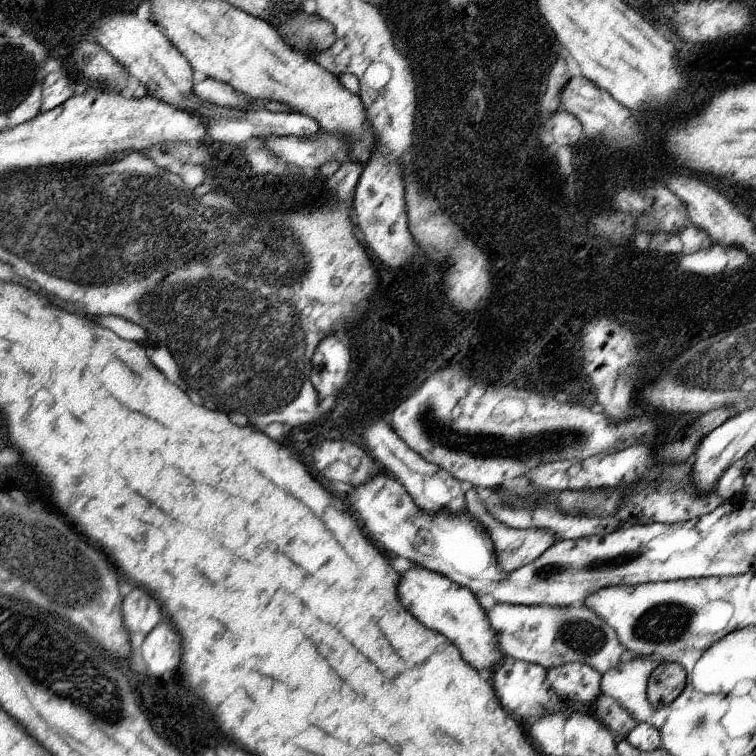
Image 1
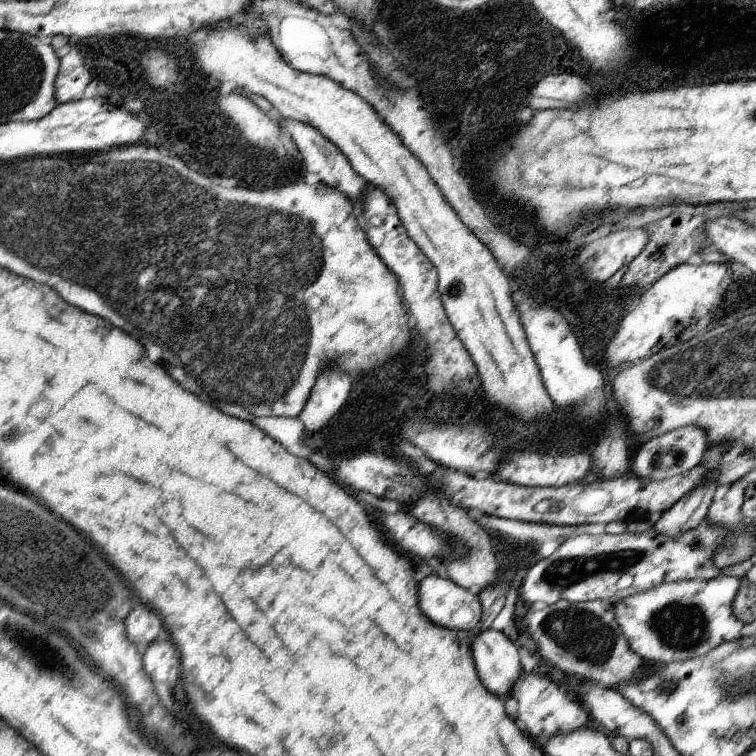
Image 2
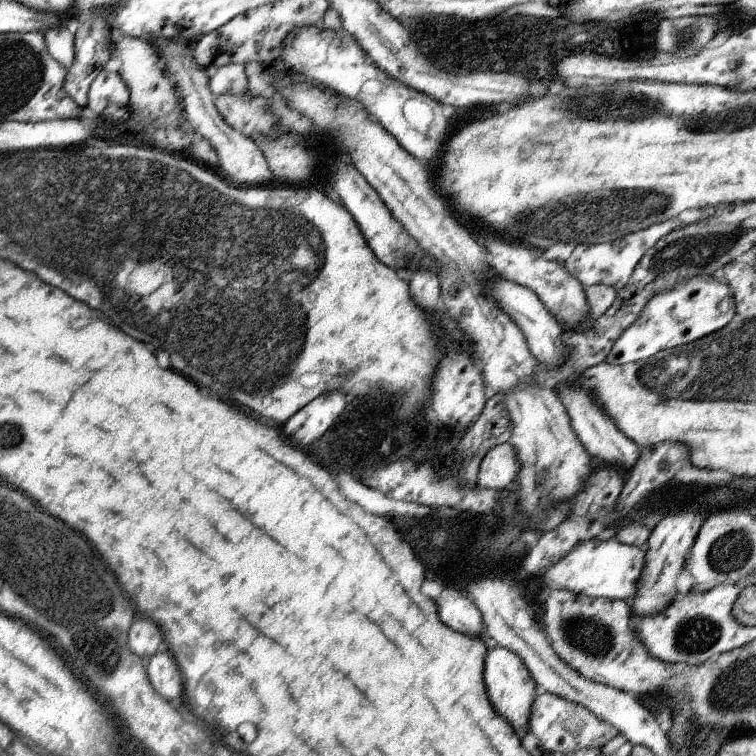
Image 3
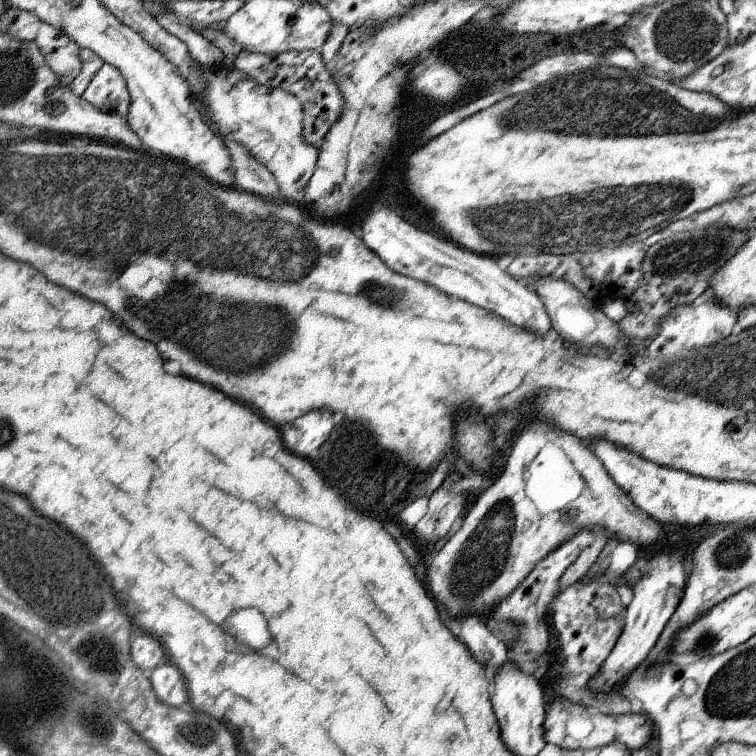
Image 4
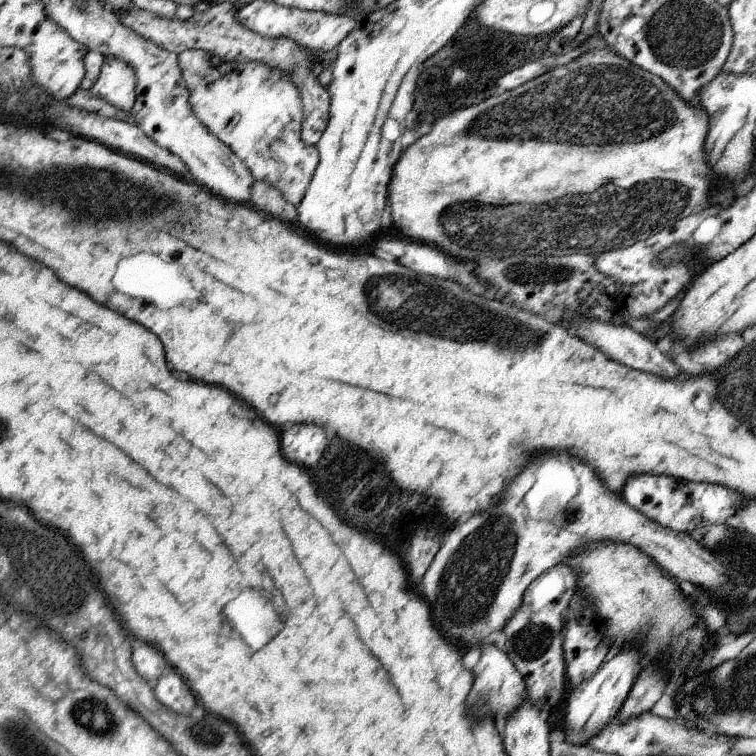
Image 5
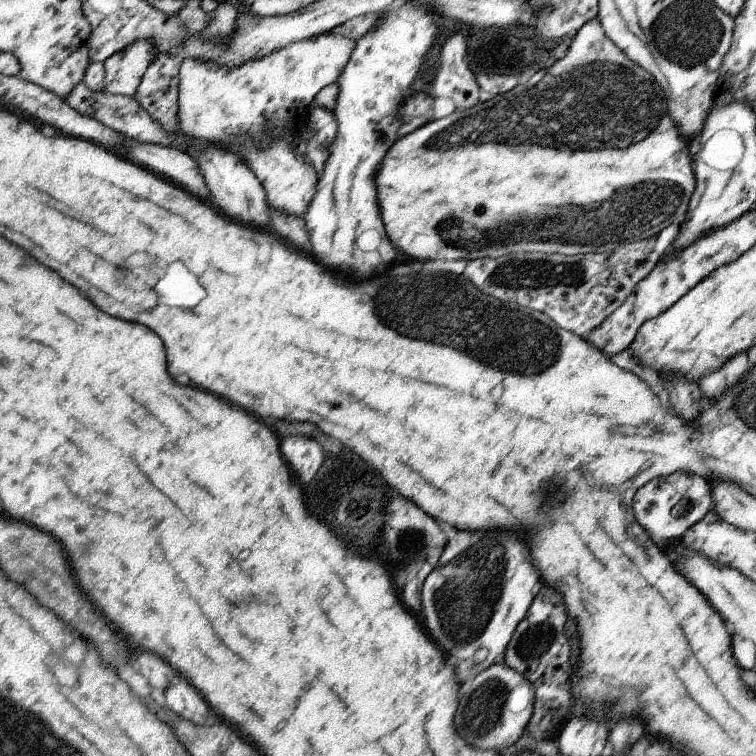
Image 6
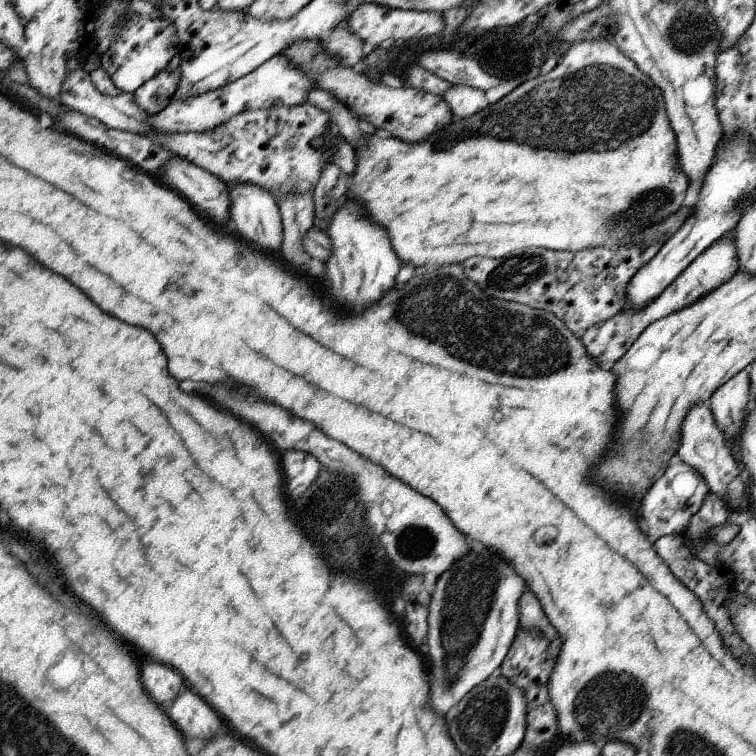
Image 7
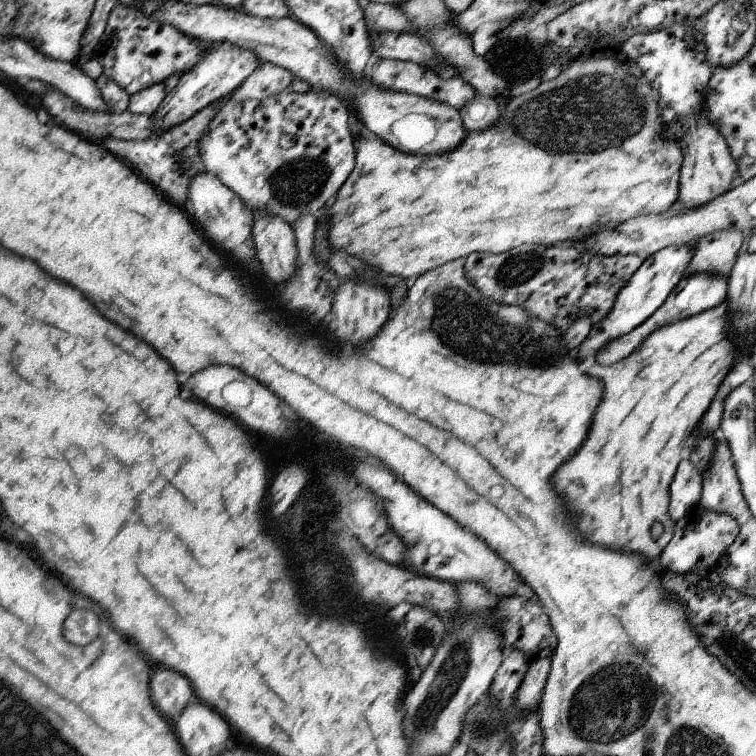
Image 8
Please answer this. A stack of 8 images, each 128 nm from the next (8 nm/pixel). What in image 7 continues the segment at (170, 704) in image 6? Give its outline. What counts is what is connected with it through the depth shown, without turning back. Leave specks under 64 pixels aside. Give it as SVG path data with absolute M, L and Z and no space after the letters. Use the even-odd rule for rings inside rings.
M186 690L174 698L170 708L170 718L174 718L176 726L188 736L208 742L214 738L218 728L222 726L218 714L194 692Z

